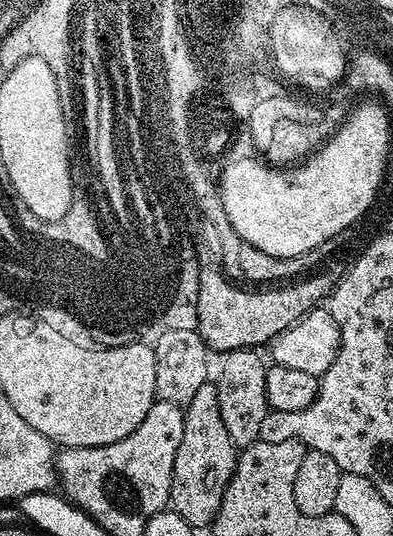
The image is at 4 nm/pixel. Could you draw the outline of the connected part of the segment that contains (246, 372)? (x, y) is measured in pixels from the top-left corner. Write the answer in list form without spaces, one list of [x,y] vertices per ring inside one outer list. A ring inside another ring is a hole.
[[[255,348],[234,350],[223,356],[223,363],[215,378],[216,403],[221,421],[233,443],[238,448],[250,447],[259,440],[260,424],[267,416],[267,364],[262,361]]]

